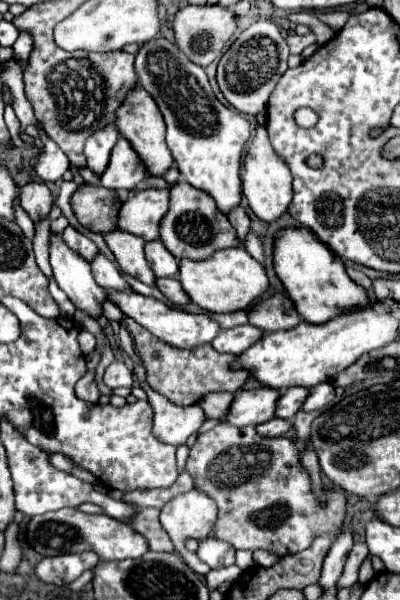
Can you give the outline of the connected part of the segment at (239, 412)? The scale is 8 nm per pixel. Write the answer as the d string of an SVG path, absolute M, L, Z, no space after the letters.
M260 386L254 390L242 390L236 394L230 414L226 414L226 418L220 420L206 420L204 426L198 430L200 434L214 428L220 422L228 422L234 426L256 426L262 424L270 418L274 418L276 412L276 404L278 404L280 392L278 390L270 390L270 386Z

